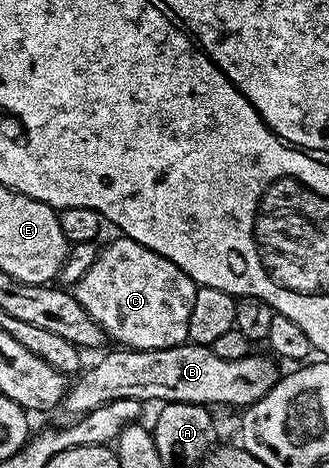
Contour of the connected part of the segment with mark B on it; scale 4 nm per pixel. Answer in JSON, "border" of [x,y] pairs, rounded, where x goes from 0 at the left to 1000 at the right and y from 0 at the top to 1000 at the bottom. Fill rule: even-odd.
{"border":[[[571,731],[489,748],[362,739],[347,748],[353,752],[307,763],[289,786],[264,786],[228,814],[243,812],[231,821],[225,814],[207,827],[185,865],[188,878],[207,880],[207,891],[246,891],[261,880],[295,876],[313,863],[337,863],[347,855],[483,855],[480,859],[495,863],[748,868],[818,842],[818,833],[830,833],[854,806],[854,791],[833,778],[839,771],[821,759],[812,763],[760,756],[720,765],[717,771],[696,771],[687,765],[666,765],[647,744],[626,735]]]}

